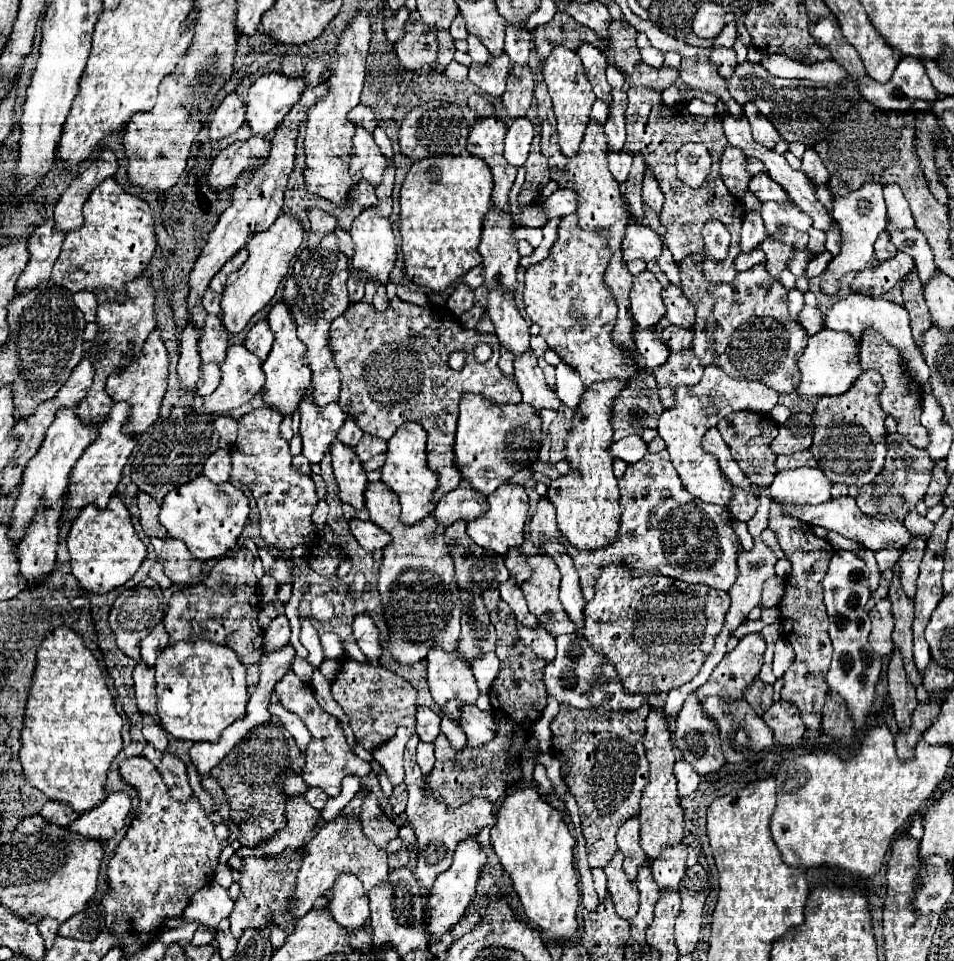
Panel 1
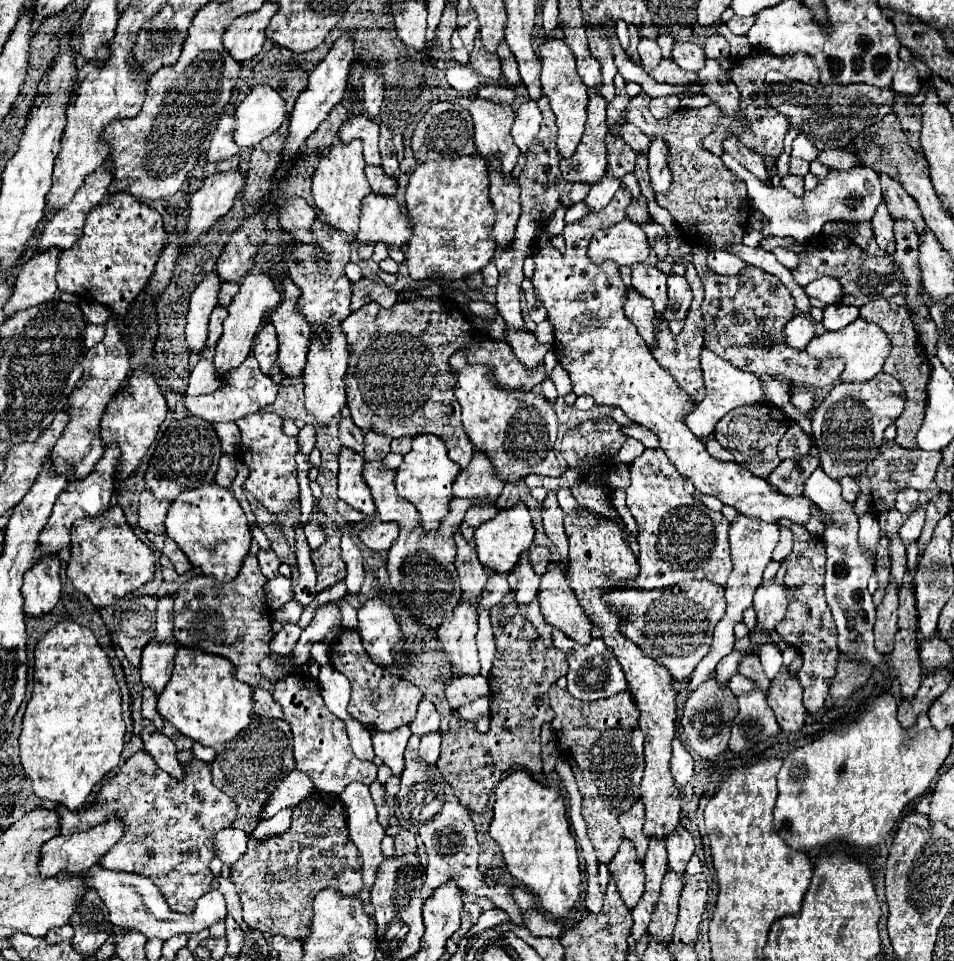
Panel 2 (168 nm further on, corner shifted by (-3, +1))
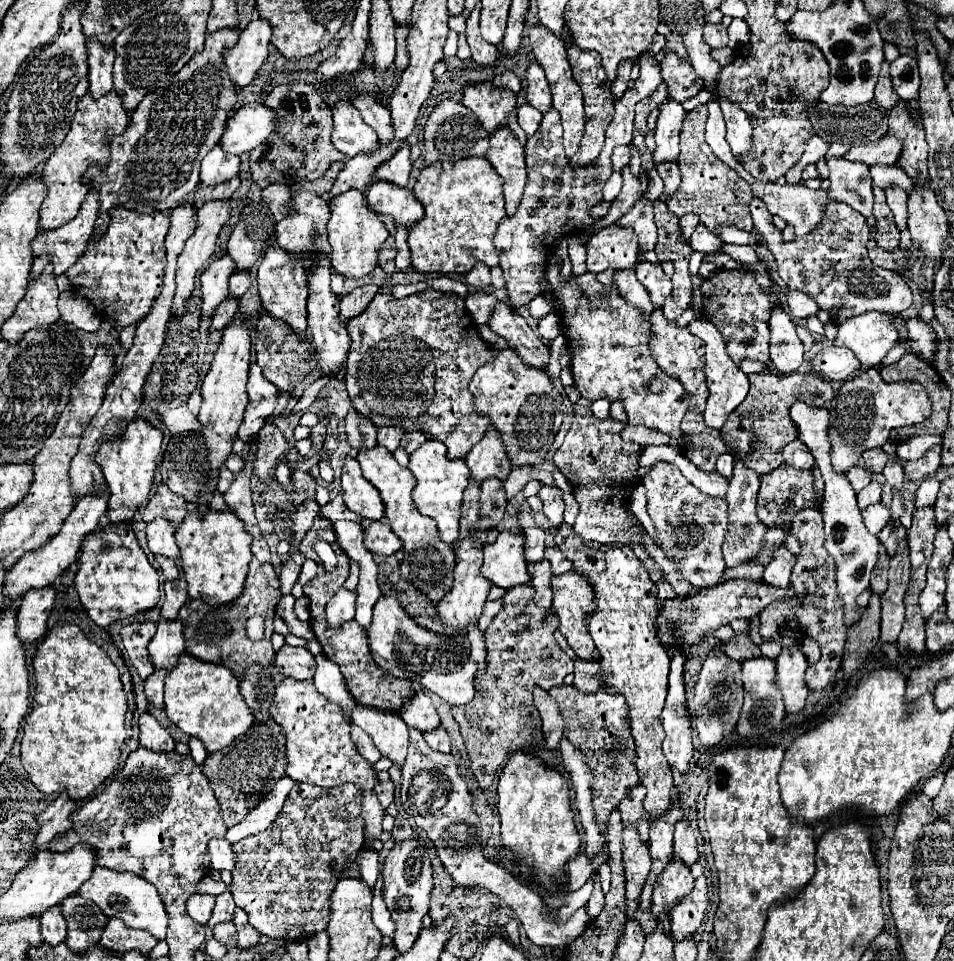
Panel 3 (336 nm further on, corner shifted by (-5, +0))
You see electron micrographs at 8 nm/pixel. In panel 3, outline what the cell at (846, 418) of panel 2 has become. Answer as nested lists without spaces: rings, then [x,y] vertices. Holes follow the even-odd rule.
[[[871,367],[861,375],[845,381],[837,391],[831,407],[831,461],[833,469],[847,473],[857,465],[863,451],[881,447],[889,439],[889,431],[905,425],[923,423],[931,415],[931,399],[919,383],[885,383],[879,369]]]

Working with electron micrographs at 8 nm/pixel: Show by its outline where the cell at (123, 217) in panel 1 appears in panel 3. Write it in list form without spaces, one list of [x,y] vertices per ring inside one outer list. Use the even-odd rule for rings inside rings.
[[[111,209],[107,231],[99,239],[89,241],[85,253],[67,271],[71,285],[89,299],[103,317],[115,319],[121,327],[137,325],[147,317],[153,301],[161,293],[169,225],[169,215],[163,211],[141,215],[129,209]]]

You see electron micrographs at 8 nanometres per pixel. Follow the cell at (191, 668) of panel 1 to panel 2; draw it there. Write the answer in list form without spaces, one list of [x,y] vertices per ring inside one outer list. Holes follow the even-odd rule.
[[[179,646],[171,680],[159,696],[157,710],[183,736],[205,746],[217,746],[231,742],[251,722],[253,688],[237,680],[235,668],[225,656]]]

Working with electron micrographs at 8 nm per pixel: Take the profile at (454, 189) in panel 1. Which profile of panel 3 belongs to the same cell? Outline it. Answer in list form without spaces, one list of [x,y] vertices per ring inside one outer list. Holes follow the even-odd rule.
[[[467,157],[455,163],[433,163],[425,167],[415,183],[413,195],[423,203],[425,217],[417,221],[409,229],[409,249],[413,257],[413,267],[421,273],[469,273],[477,261],[495,267],[499,263],[499,255],[493,245],[493,235],[497,231],[499,221],[505,215],[503,201],[503,177],[493,169],[493,165],[485,157]]]

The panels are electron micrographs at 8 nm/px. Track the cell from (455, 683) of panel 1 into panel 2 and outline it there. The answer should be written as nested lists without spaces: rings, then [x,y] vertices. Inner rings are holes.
[[[461,600],[461,604],[449,616],[445,616],[445,622],[437,628],[437,642],[447,656],[451,676],[479,674],[475,634],[477,608]]]

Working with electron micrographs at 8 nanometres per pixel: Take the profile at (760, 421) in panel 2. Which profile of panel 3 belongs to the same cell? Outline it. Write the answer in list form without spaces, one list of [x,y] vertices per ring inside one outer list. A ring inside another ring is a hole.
[[[771,371],[753,373],[747,375],[747,379],[751,383],[749,393],[745,401],[729,415],[721,433],[731,453],[737,453],[737,457],[747,461],[747,467],[765,475],[781,465],[783,447],[797,439],[797,427],[789,417],[789,409],[795,401],[799,401],[801,395],[807,395],[807,385],[813,383],[813,379],[803,373],[793,373],[785,379],[779,379]]]

